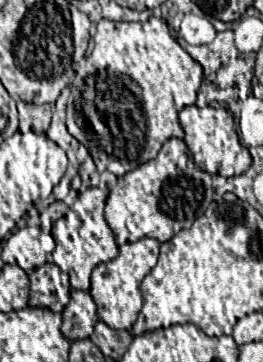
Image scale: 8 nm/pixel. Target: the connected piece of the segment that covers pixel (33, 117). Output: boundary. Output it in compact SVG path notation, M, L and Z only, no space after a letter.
M25 102L17 103L19 114L19 131L22 133L46 132L49 128L52 118L52 107L49 104L34 105Z

